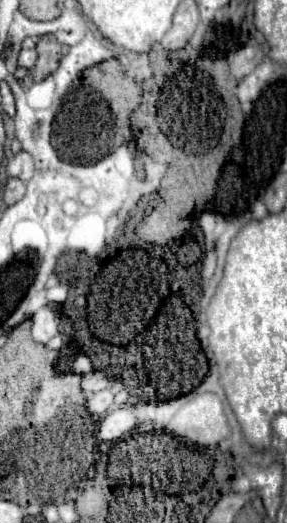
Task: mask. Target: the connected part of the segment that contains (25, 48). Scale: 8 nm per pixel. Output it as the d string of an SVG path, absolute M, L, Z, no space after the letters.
M27 37L23 39L21 43L21 51L19 51L19 57L17 57L17 65L19 67L25 67L25 69L31 69L37 61L37 51L35 51L35 39Z

